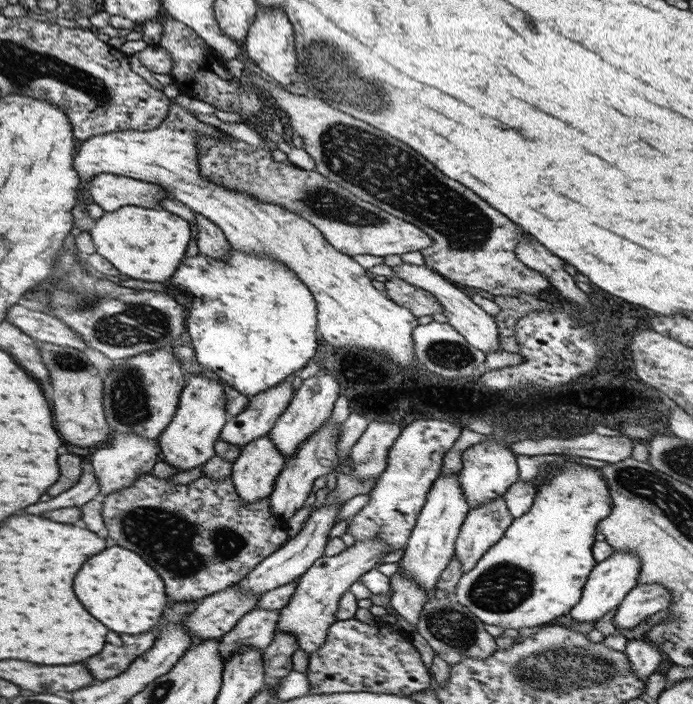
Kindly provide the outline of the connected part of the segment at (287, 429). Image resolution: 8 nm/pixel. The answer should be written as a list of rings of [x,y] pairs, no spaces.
[[[319,373],[303,380],[297,388],[297,393],[293,394],[288,406],[269,430],[268,438],[273,446],[277,448],[277,452],[281,456],[285,456],[285,459],[291,458],[295,454],[297,446],[307,441],[307,438],[310,438],[322,426],[321,424],[327,422],[337,397],[338,384],[331,376]]]

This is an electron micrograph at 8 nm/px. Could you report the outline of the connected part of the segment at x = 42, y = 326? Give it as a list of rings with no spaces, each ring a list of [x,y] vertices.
[[[15,303],[7,308],[4,320],[35,341],[49,342],[57,346],[71,346],[81,352],[88,347],[85,341],[71,330],[71,327],[43,311],[29,310]]]

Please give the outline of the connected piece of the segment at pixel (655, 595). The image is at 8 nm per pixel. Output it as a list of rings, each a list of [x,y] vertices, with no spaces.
[[[637,584],[618,604],[612,615],[613,624],[621,630],[631,630],[639,622],[647,620],[659,610],[667,610],[671,603],[671,594],[659,584]]]

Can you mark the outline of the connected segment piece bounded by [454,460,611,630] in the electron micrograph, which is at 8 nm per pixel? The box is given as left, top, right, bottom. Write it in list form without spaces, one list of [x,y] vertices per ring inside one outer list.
[[[569,460],[557,467],[559,472],[547,485],[536,488],[529,510],[519,518],[514,518],[503,536],[455,584],[454,600],[467,607],[483,624],[513,630],[549,625],[555,618],[568,614],[569,609],[581,598],[587,575],[596,563],[591,552],[597,532],[595,525],[609,514],[611,498],[599,468]]]

